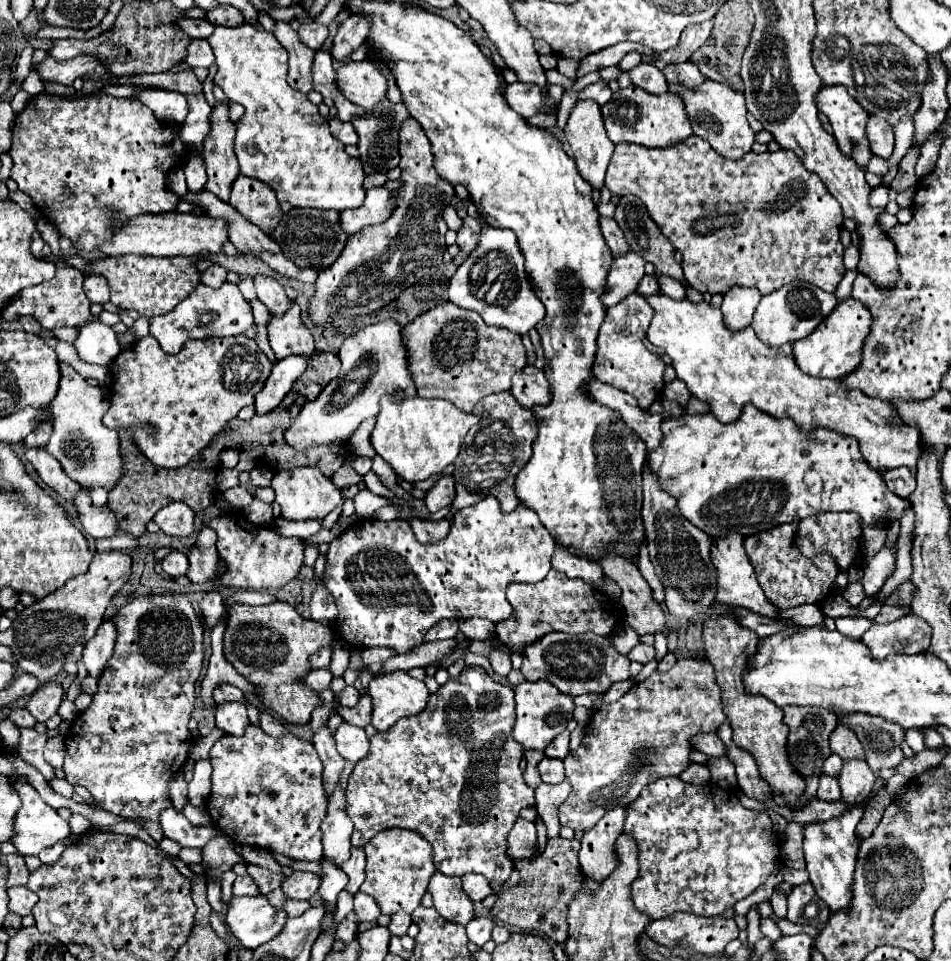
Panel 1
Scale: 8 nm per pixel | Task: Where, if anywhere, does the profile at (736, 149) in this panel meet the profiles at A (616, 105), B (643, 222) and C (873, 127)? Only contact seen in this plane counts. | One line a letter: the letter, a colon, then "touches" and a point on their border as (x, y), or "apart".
A: touches (683, 109)
B: apart
C: apart

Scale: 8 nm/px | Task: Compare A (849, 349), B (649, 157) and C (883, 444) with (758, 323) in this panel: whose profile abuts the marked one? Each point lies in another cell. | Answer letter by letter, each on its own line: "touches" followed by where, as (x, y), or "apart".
A: touches (818, 324)
B: touches (801, 281)
C: touches (764, 342)

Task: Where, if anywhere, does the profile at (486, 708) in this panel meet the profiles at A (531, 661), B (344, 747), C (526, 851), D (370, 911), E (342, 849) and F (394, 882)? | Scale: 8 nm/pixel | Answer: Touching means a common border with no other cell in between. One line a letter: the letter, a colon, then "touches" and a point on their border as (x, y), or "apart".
A: apart
B: touches (367, 754)
C: touches (506, 841)
D: apart
E: touches (349, 817)
F: touches (410, 830)

